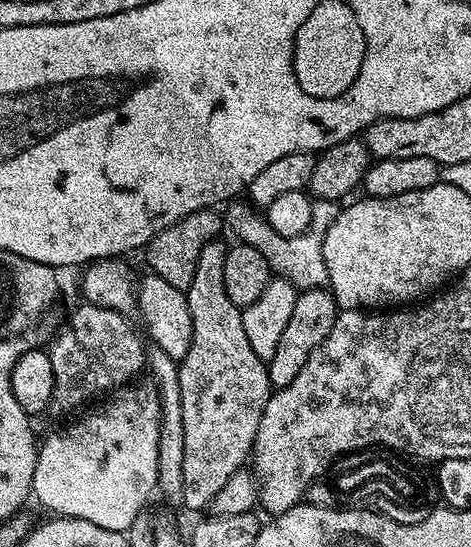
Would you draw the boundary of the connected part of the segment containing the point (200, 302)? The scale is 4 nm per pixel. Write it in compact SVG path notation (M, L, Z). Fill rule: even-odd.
M213 240L205 244L202 252L198 252L198 264L194 268L194 280L190 280L190 288L186 291L188 303L190 304L190 324L192 325L192 339L190 340L190 350L186 352L184 358L179 359L180 379L178 388L182 388L182 488L184 489L184 506L192 510L204 510L224 489L228 486L228 481L235 479L239 475L242 467L249 461L252 453L254 436L258 432L258 424L262 420L262 412L266 408L270 395L274 387L268 379L268 367L265 362L250 348L250 340L246 340L246 328L242 328L242 310L235 306L226 296L226 280L222 280L222 272L226 272L226 252L228 246L220 243L220 240Z

